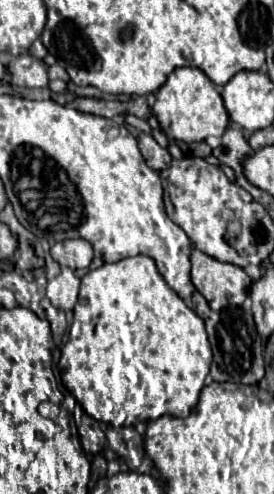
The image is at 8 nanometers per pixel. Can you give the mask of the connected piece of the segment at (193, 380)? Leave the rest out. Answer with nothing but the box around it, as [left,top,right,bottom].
[58,254,212,428]

